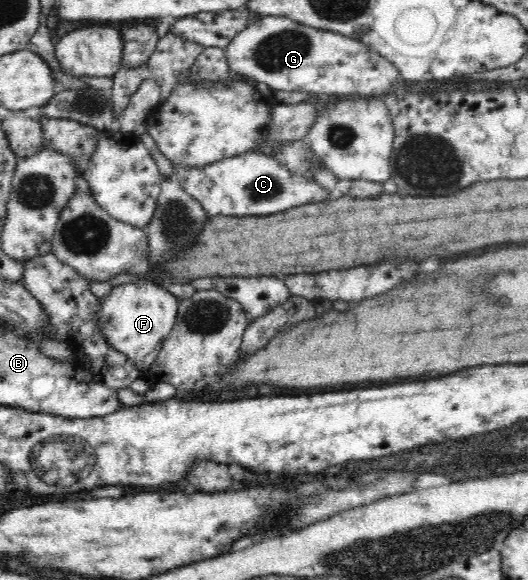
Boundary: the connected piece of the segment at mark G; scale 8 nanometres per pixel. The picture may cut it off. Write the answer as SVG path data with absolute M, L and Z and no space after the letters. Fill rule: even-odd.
M283 16L262 17L258 22L254 21L249 24L245 30L231 40L225 51L233 76L252 83L265 82L272 90L289 90L289 92L295 90L311 93L314 97L385 96L391 87L396 86L399 79L403 79L391 60L364 42L341 34L303 26Z

